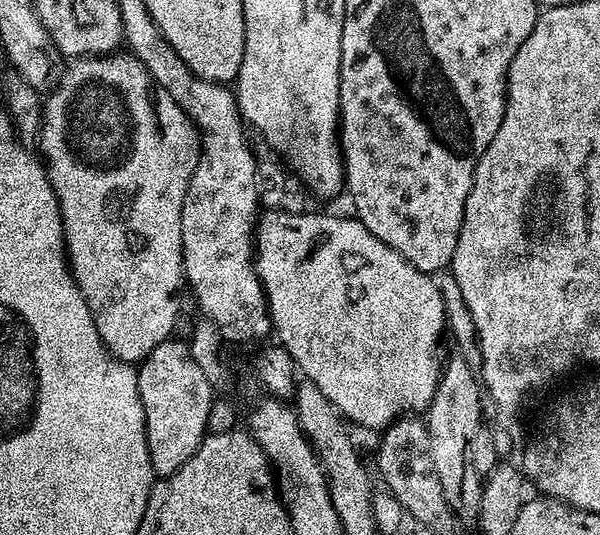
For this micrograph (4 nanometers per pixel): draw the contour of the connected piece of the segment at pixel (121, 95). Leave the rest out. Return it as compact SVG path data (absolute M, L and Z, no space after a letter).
M120 55L89 56L73 63L76 65L69 70L64 84L53 87L43 101L38 147L60 203L72 279L88 303L94 326L108 351L136 366L152 353L154 346L173 335L172 327L180 316L180 287L183 289L186 284L182 202L200 161L201 134L182 106L152 83L135 56Z

